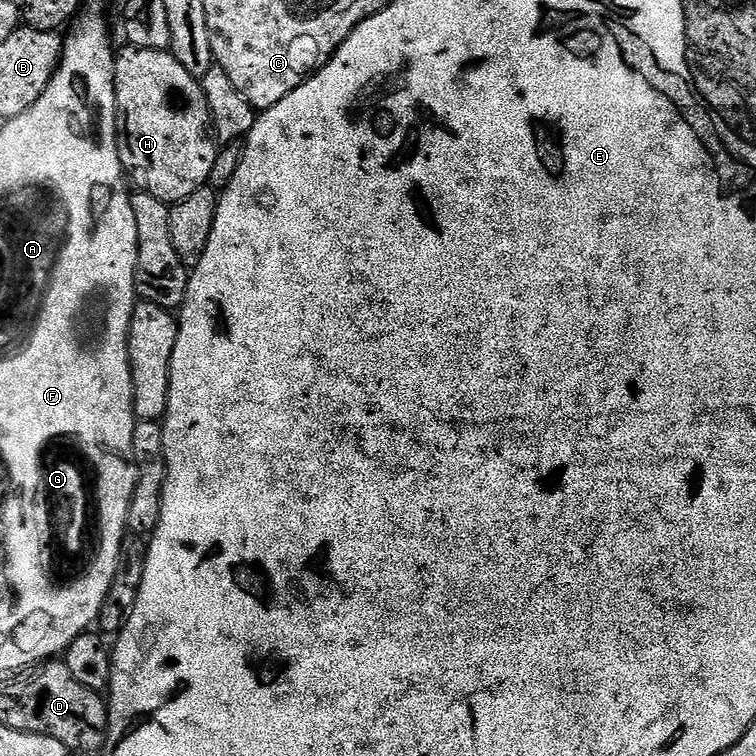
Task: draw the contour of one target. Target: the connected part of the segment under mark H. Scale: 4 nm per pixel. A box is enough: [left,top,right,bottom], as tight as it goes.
[115,46,218,205]

